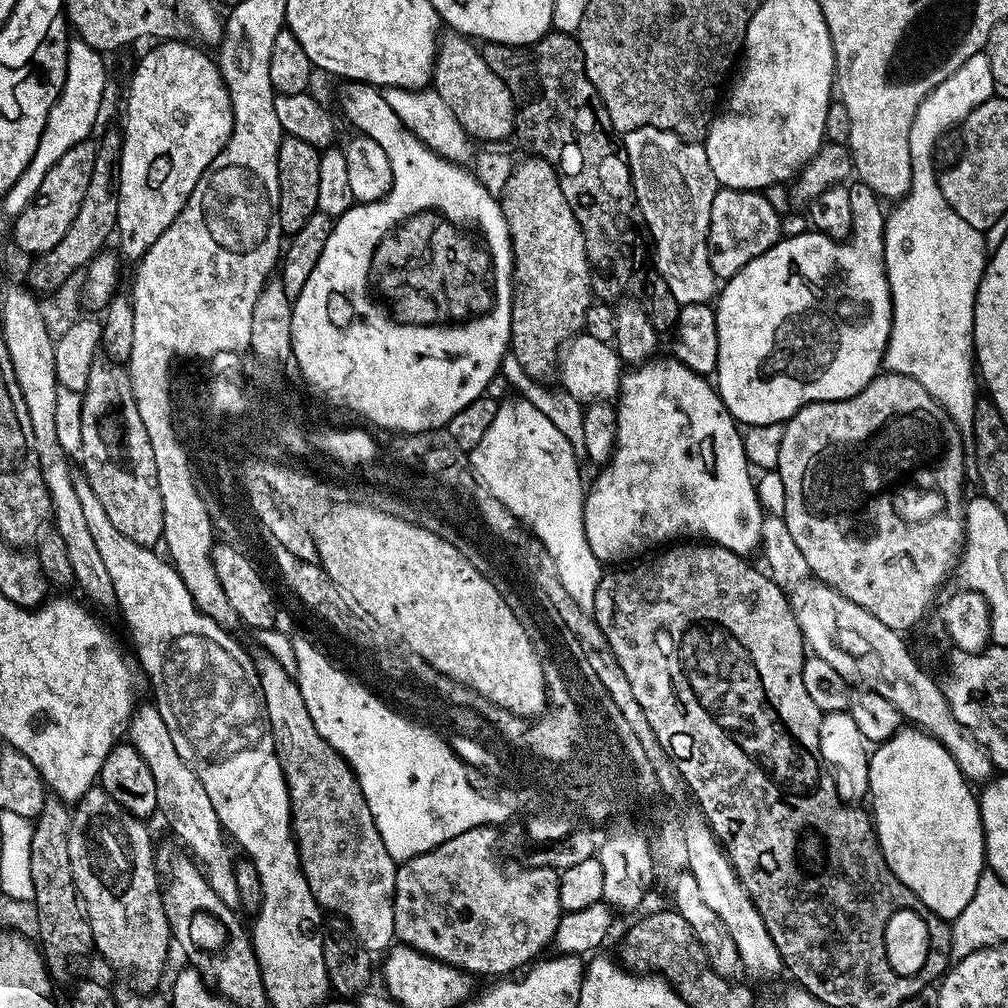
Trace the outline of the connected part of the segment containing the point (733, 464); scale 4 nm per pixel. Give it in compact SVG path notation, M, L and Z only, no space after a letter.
M653 358L648 363L633 367L623 373L618 399L614 404L616 442L610 453L610 459L604 466L608 468L602 469L597 474L596 481L590 484L584 498L586 542L590 544L590 550L601 562L628 560L631 556L642 555L647 548L657 547L656 549L659 549L661 546L668 546L673 542L683 541L685 538L703 538L713 544L721 544L726 550L737 552L739 556L747 557L748 552L757 551L761 547L760 535L762 534L765 513L762 511L759 498L756 495L757 485L754 483L754 476L751 476L753 473L750 471L750 465L744 453L744 437L741 429L738 427L737 421L733 420L732 415L728 413L728 407L722 402L720 393L703 375L688 369L686 365L675 358L660 359Z

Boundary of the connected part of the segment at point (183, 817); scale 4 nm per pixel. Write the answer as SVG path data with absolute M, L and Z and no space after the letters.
M148 702L141 708L139 705L133 711L126 736L138 750L142 762L150 766L150 774L154 777L154 790L158 790L156 807L159 815L164 815L165 822L177 836L175 839L198 861L214 894L218 894L222 902L238 905L234 856L228 853L228 848L224 845L226 836L221 829L218 814L214 814L214 806L210 806L210 798L206 795L206 790L202 790L202 782L198 782L195 771L190 770L186 762L182 762L182 754L178 754L174 741L170 738L170 730L166 730L166 722L162 722L162 714L158 714L155 703Z

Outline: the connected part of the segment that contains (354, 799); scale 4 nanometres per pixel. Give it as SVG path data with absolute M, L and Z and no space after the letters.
M272 656L259 657L256 660L256 673L268 703L268 717L272 723L272 733L276 739L276 754L280 758L280 765L284 771L284 781L288 787L288 797L292 803L292 831L296 838L296 849L300 851L300 868L304 871L304 877L308 879L310 890L325 913L335 914L339 919L348 923L348 927L351 928L352 933L356 935L357 942L363 948L373 954L379 954L379 952L380 954L387 953L396 940L396 931L394 930L394 894L396 893L397 861L392 860L390 854L386 854L386 845L382 842L382 834L378 834L378 826L374 826L374 814L370 814L370 806L362 794L360 784L352 772L352 767L336 753L334 746L330 746L330 742L326 742L326 738L322 738L322 734L318 734L318 730L314 730L314 722L306 710L306 702L302 702L300 687L297 686L293 673L289 669L287 672Z

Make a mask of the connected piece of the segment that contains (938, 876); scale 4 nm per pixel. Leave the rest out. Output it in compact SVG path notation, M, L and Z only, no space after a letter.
M904 726L899 732L895 732L889 740L877 743L874 751L868 758L868 796L872 800L872 808L870 807L870 816L874 821L876 829L876 841L880 843L880 849L884 855L884 860L890 866L890 870L901 882L907 886L914 895L921 900L928 908L929 913L933 916L939 916L945 922L955 920L958 914L962 914L962 910L966 910L966 906L970 902L970 898L974 898L976 887L978 886L978 878L981 872L986 868L986 857L984 854L984 827L982 826L982 818L980 817L980 801L977 793L972 792L973 785L964 779L962 770L954 762L954 758L939 744L938 741L929 736L927 732L915 727Z

